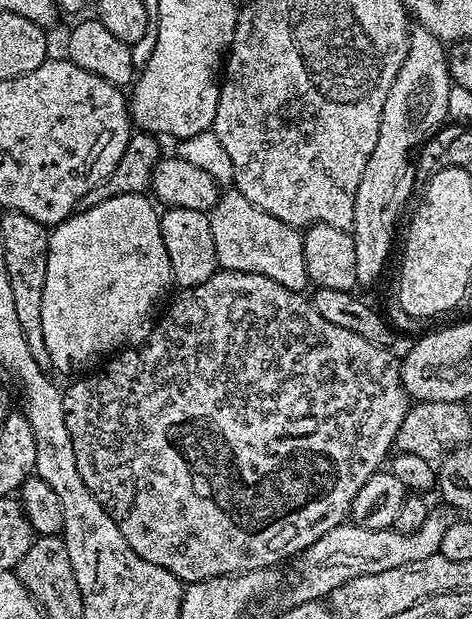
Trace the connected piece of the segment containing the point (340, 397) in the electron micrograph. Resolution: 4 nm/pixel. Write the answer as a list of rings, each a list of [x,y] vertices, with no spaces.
[[[221,269],[213,273],[211,279],[207,279],[207,283],[199,283],[199,287],[194,289],[181,289],[179,295],[181,297],[175,298],[176,296],[174,296],[168,302],[168,304],[170,303],[169,310],[166,313],[164,310],[160,314],[152,333],[142,345],[120,350],[116,356],[106,360],[96,371],[78,376],[74,380],[77,382],[70,389],[64,390],[63,411],[67,419],[67,431],[71,431],[71,447],[75,447],[75,463],[79,467],[79,475],[83,479],[83,483],[87,483],[91,495],[95,495],[95,499],[99,499],[99,503],[105,508],[107,515],[111,515],[115,527],[119,527],[119,531],[123,531],[123,539],[127,539],[127,543],[143,559],[171,571],[171,575],[175,575],[182,583],[202,581],[212,577],[232,577],[254,571],[269,571],[272,565],[277,565],[280,561],[287,560],[288,557],[296,558],[302,549],[311,547],[311,543],[315,543],[315,539],[327,535],[327,531],[346,524],[347,518],[350,516],[351,503],[355,499],[355,495],[359,495],[359,487],[363,487],[363,483],[367,483],[367,479],[371,479],[371,475],[384,466],[381,465],[384,461],[386,464],[387,458],[394,448],[399,427],[411,404],[409,394],[401,386],[401,366],[398,358],[395,359],[388,353],[390,351],[388,348],[367,343],[367,339],[359,339],[359,335],[351,335],[351,331],[343,331],[343,327],[335,327],[335,323],[327,323],[327,319],[323,319],[323,315],[319,315],[319,311],[315,311],[312,300],[304,292],[283,287],[279,283],[275,283],[275,279],[267,279],[267,275]]]

